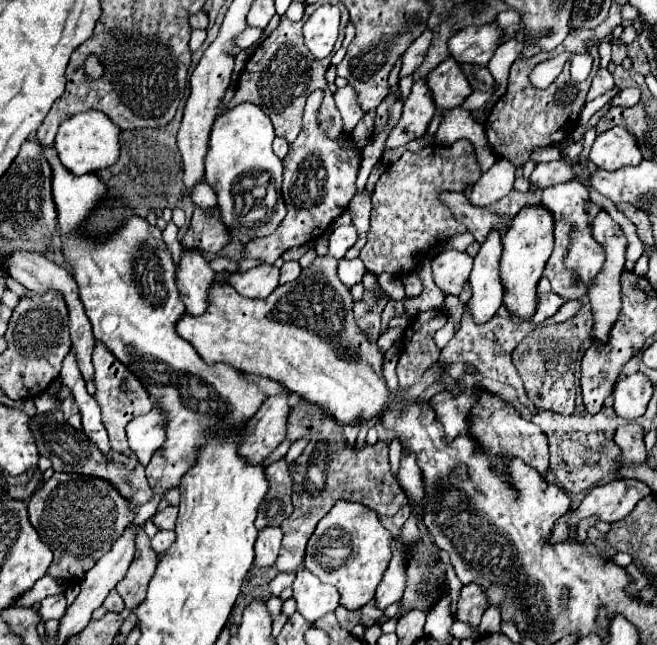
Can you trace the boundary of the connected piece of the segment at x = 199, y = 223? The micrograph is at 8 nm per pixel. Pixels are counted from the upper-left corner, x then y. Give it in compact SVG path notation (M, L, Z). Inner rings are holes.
M195 208L191 226L181 240L183 250L199 250L217 254L229 242L229 234L219 220L219 212L215 210L209 218L201 208Z

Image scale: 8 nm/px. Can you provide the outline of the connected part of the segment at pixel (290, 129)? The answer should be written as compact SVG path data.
M317 2L305 7L303 18L300 21L287 20L282 16L279 26L269 34L269 38L265 38L261 42L261 46L255 50L255 54L247 60L245 70L249 76L241 76L239 84L235 88L235 96L229 100L229 104L225 106L225 110L231 110L237 104L243 102L253 102L257 106L261 106L261 110L271 118L275 134L285 138L289 144L295 142L297 134L301 132L301 114L305 108L305 100L313 90L323 90L325 97L324 102L330 104L330 111L324 111L324 126L328 127L327 135L330 138L338 138L343 133L343 120L335 105L333 93L327 88L325 82L325 72L331 65L333 54L341 48L345 37L344 28L350 20L347 8L337 2L337 6L341 10L341 22L338 39L334 45L333 52L324 59L317 59L303 44L303 36L301 36L301 28L303 24L310 18L311 14L321 5Z

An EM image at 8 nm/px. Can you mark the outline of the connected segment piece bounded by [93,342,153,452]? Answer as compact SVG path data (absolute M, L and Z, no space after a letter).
M97 342L95 352L93 352L93 366L95 366L95 400L101 408L101 420L105 424L105 430L109 434L111 446L115 452L127 452L127 436L125 436L125 426L137 418L147 414L153 408L153 402L149 398L149 394L145 392L145 388L141 386L139 378L135 374L131 374L101 342Z

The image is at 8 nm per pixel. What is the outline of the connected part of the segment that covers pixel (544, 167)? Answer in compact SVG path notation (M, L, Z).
M561 158L561 160L555 160L555 162L537 164L537 168L533 170L529 180L531 180L531 184L537 184L543 190L543 188L555 186L555 184L571 182L571 180L575 180L575 176L573 176L571 162Z

